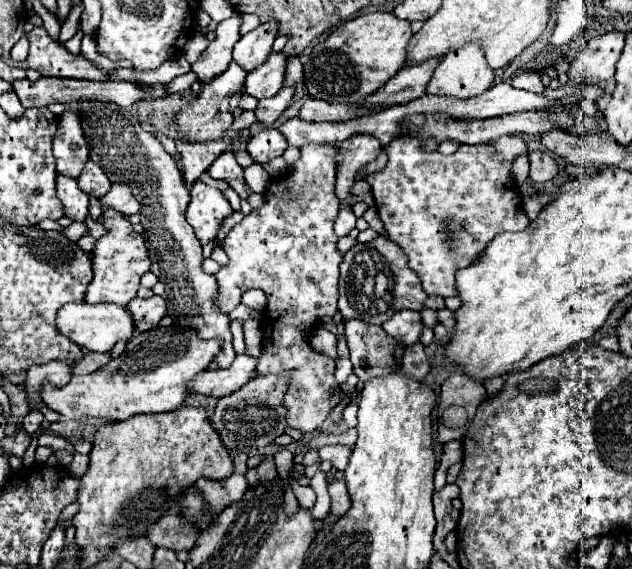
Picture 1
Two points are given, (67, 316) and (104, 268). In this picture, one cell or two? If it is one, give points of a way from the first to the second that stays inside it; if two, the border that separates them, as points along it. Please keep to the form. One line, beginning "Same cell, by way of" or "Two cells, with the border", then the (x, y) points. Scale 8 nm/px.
Two cells, with the border (84, 301), (87, 302), (87, 304), (111, 303), (125, 307)

